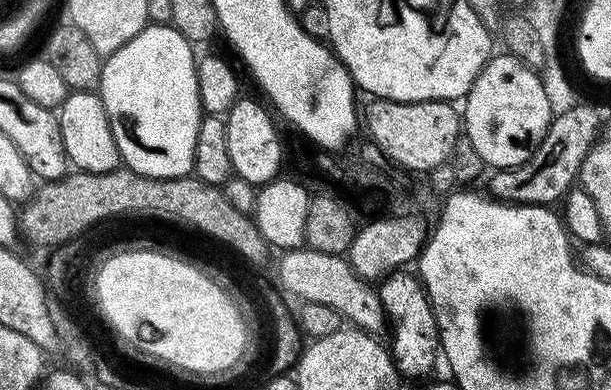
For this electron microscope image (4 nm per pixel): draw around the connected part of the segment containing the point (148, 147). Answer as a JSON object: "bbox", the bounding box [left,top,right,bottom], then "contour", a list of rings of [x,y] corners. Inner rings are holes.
{"bbox":[98,23,202,177],"contour":[[[149,23],[137,37],[130,39],[130,43],[123,45],[116,53],[107,54],[104,61],[104,69],[100,72],[98,92],[100,98],[104,100],[104,106],[108,112],[108,118],[116,136],[118,151],[120,152],[123,164],[127,168],[134,170],[135,173],[141,173],[147,177],[186,177],[193,172],[194,143],[198,139],[198,127],[202,120],[202,110],[199,99],[198,75],[196,74],[198,57],[197,54],[192,54],[192,49],[194,49],[193,42],[183,37],[179,29],[173,27],[171,24]]]}

